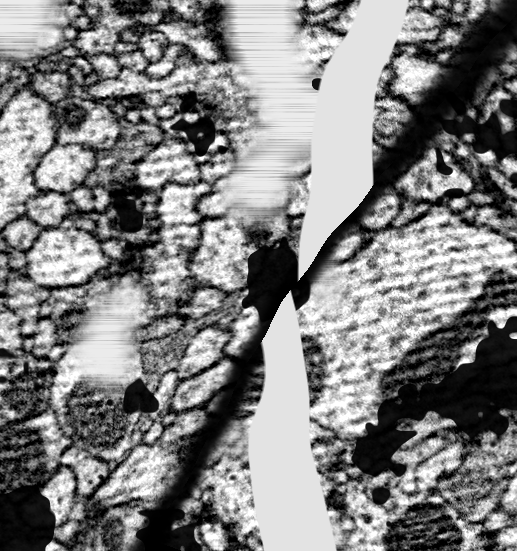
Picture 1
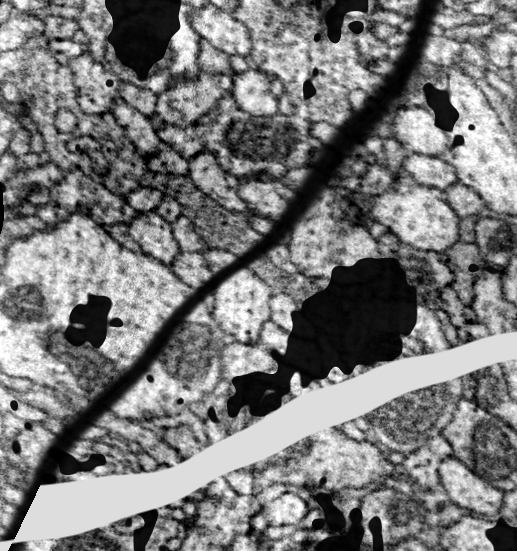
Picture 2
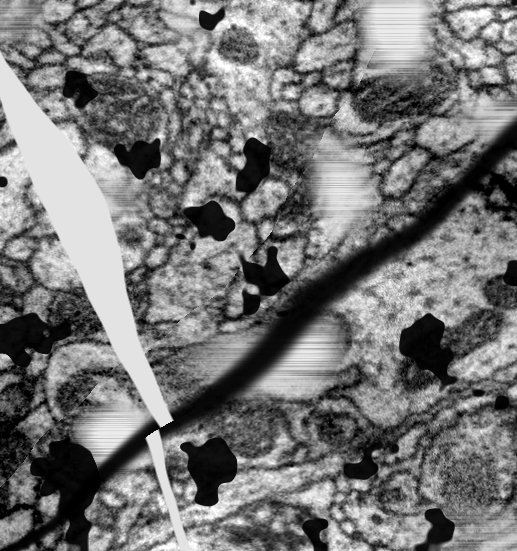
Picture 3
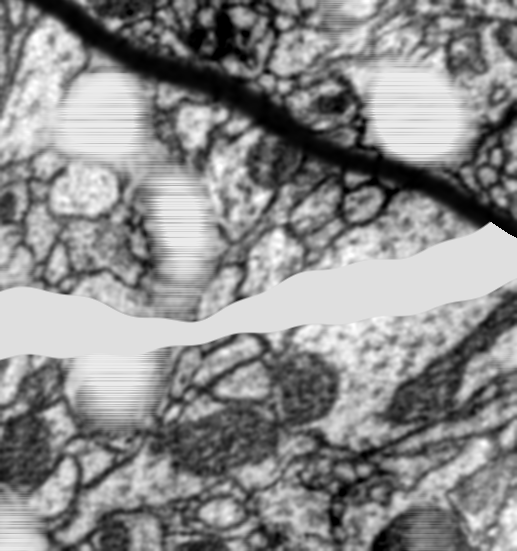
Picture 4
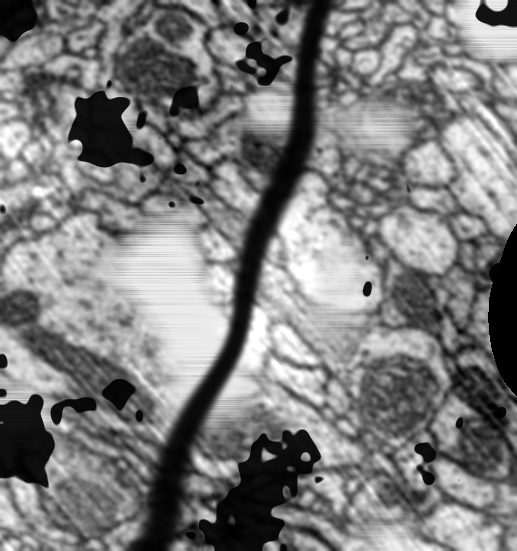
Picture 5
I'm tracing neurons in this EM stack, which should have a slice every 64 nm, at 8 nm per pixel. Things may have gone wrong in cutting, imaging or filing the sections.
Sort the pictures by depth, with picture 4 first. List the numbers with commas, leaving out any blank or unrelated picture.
4, 1, 2, 5, 3

